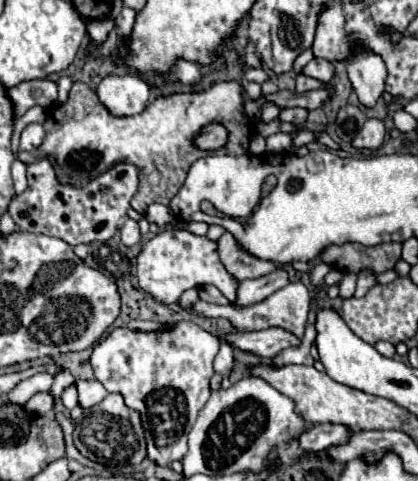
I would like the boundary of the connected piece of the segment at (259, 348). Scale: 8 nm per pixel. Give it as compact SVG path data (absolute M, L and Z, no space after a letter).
M267 327L261 331L247 331L229 335L227 341L243 351L255 353L259 357L275 357L279 351L287 347L299 347L301 339L281 327Z

